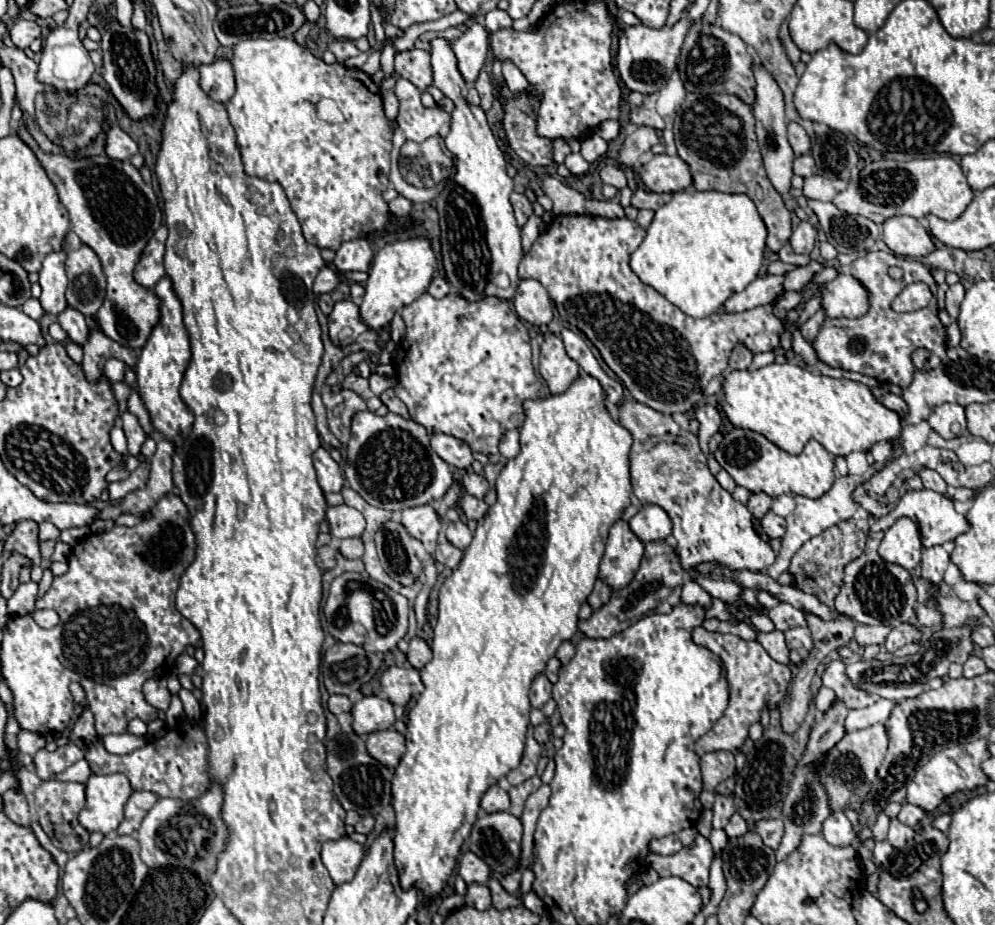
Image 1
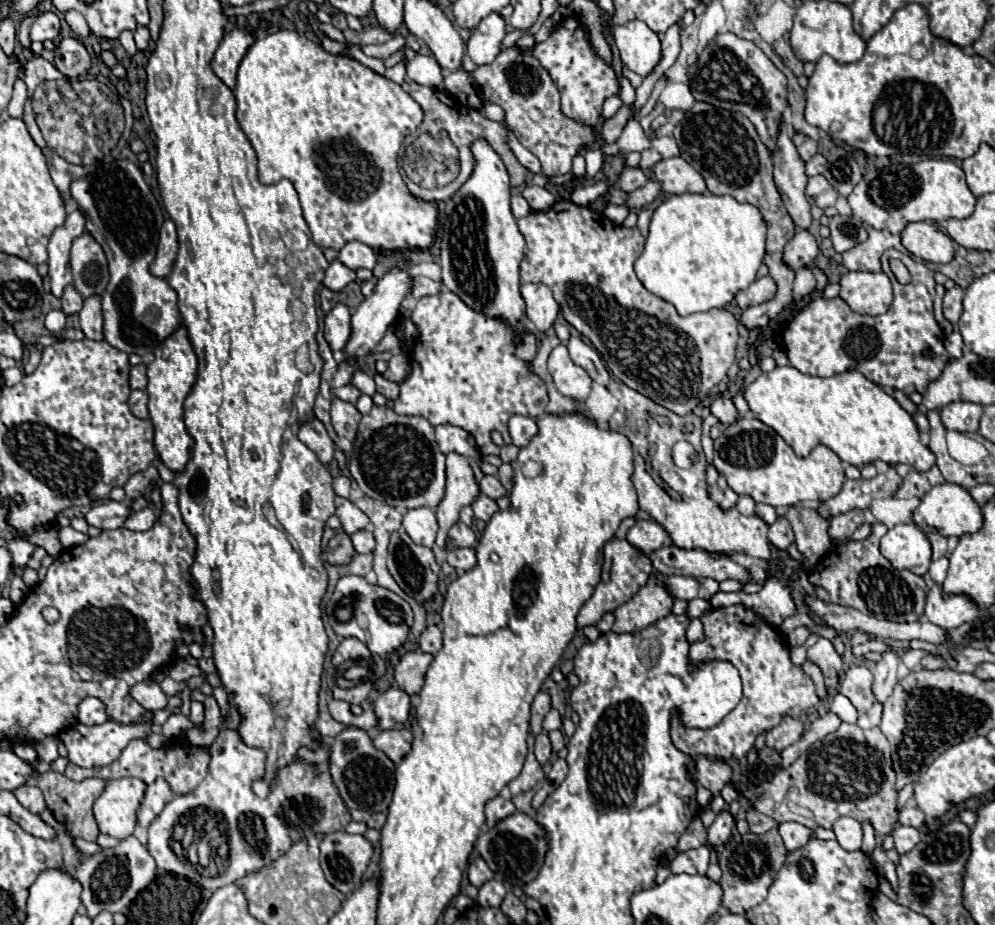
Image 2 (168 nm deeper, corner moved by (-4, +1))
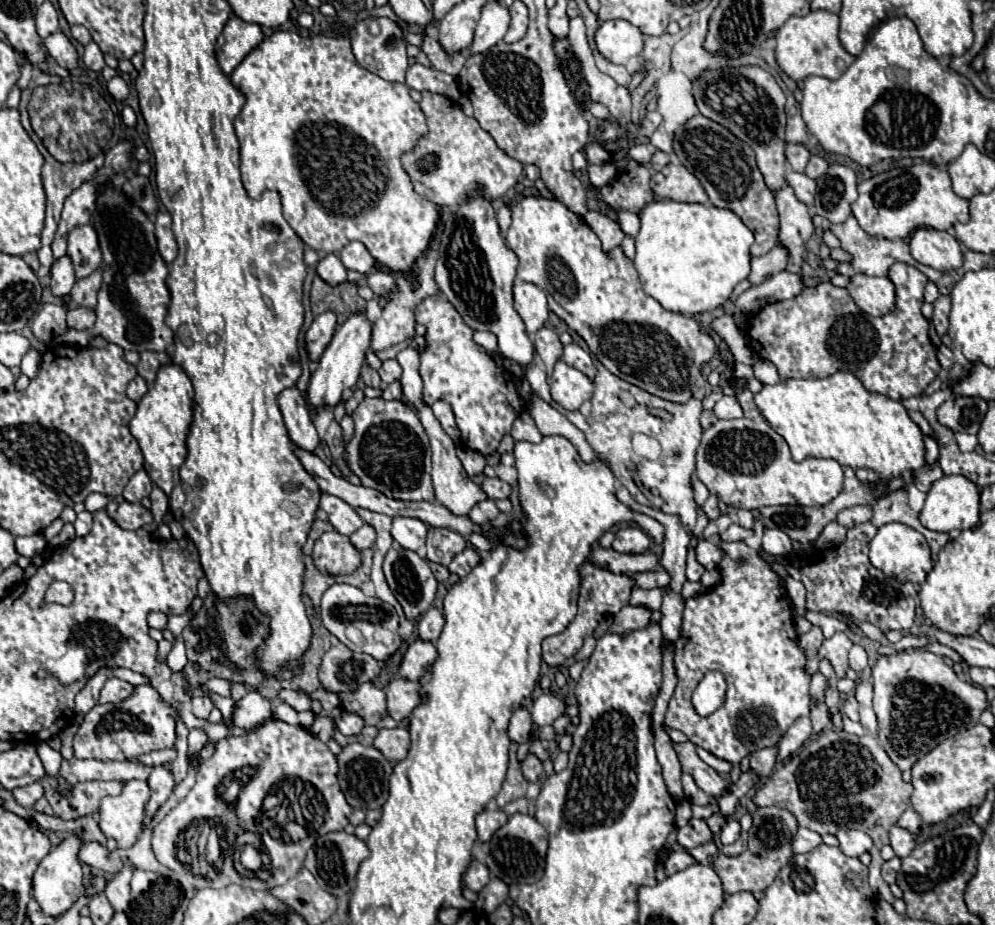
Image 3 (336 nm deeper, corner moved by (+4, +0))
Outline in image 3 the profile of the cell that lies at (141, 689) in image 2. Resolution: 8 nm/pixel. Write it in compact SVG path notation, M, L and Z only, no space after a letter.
M113 677L113 679L109 679L109 681L105 683L105 687L101 689L99 703L119 703L119 701L125 701L127 697L131 697L133 689L135 689L135 687L133 687L131 683Z

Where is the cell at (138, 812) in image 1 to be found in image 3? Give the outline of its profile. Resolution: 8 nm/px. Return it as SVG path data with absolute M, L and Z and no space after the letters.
M153 767L147 783L149 783L149 789L151 789L151 797L145 805L145 811L147 811L147 815L153 815L169 799L169 795L173 793L175 781L173 781L173 775L171 775L169 769Z

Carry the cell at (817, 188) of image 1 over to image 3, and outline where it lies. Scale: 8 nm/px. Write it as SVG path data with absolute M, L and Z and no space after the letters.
M791 171L787 175L787 183L793 187L793 191L795 191L799 201L803 201L807 207L813 207L813 203L815 203L815 189L817 189L817 183L813 179L809 179L805 173Z

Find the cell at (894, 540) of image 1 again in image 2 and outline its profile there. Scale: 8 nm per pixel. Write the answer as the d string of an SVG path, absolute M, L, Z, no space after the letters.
M915 522L897 524L881 538L881 554L897 570L911 570L923 576L931 564L929 538Z

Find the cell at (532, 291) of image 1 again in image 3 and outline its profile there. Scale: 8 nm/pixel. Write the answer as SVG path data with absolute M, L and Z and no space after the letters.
M515 281L513 297L515 297L515 309L523 319L527 333L535 333L537 329L541 329L549 315L547 297L543 289L525 281Z

